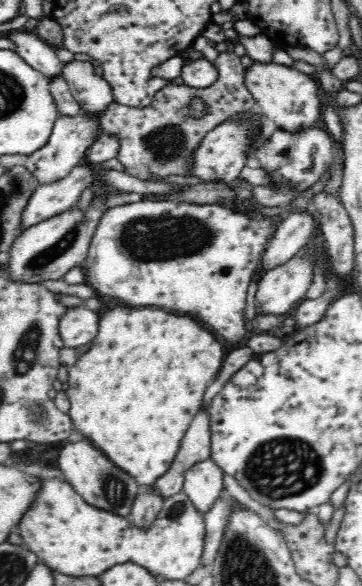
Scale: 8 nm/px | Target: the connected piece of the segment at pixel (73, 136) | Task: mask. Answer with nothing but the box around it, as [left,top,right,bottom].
[25,113,101,183]

